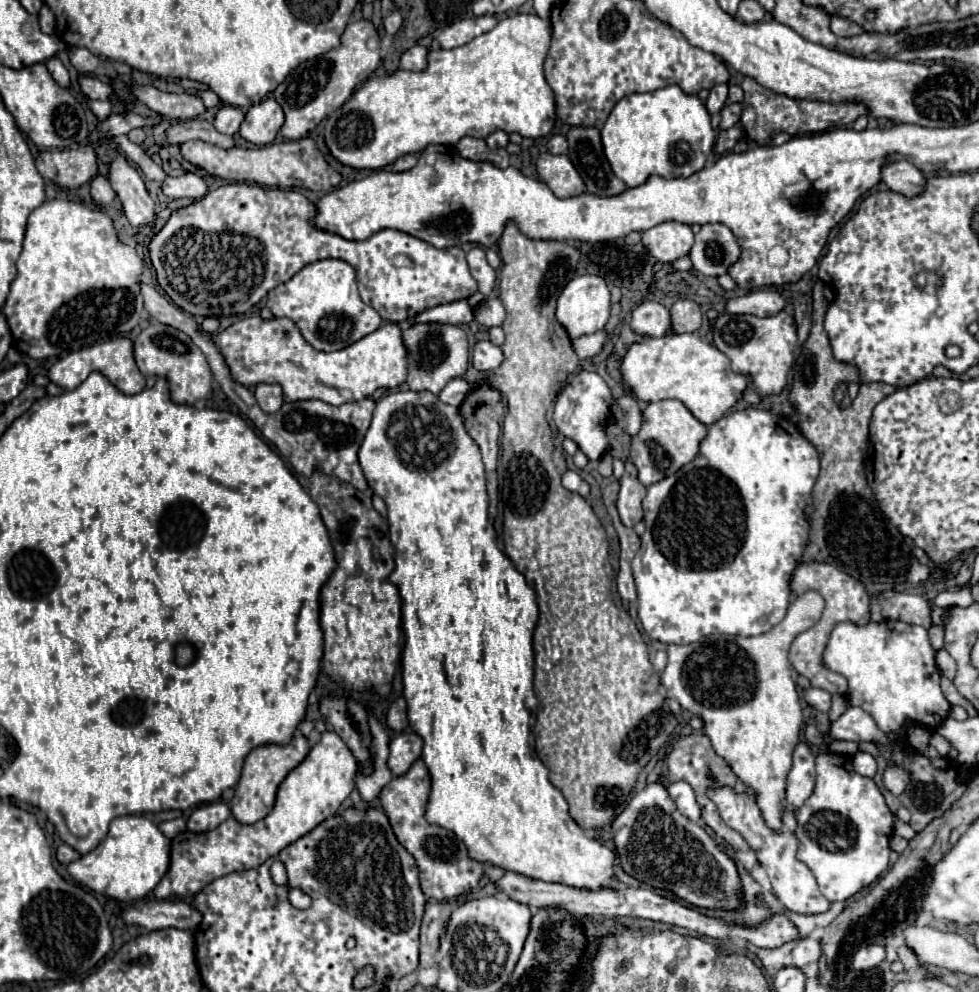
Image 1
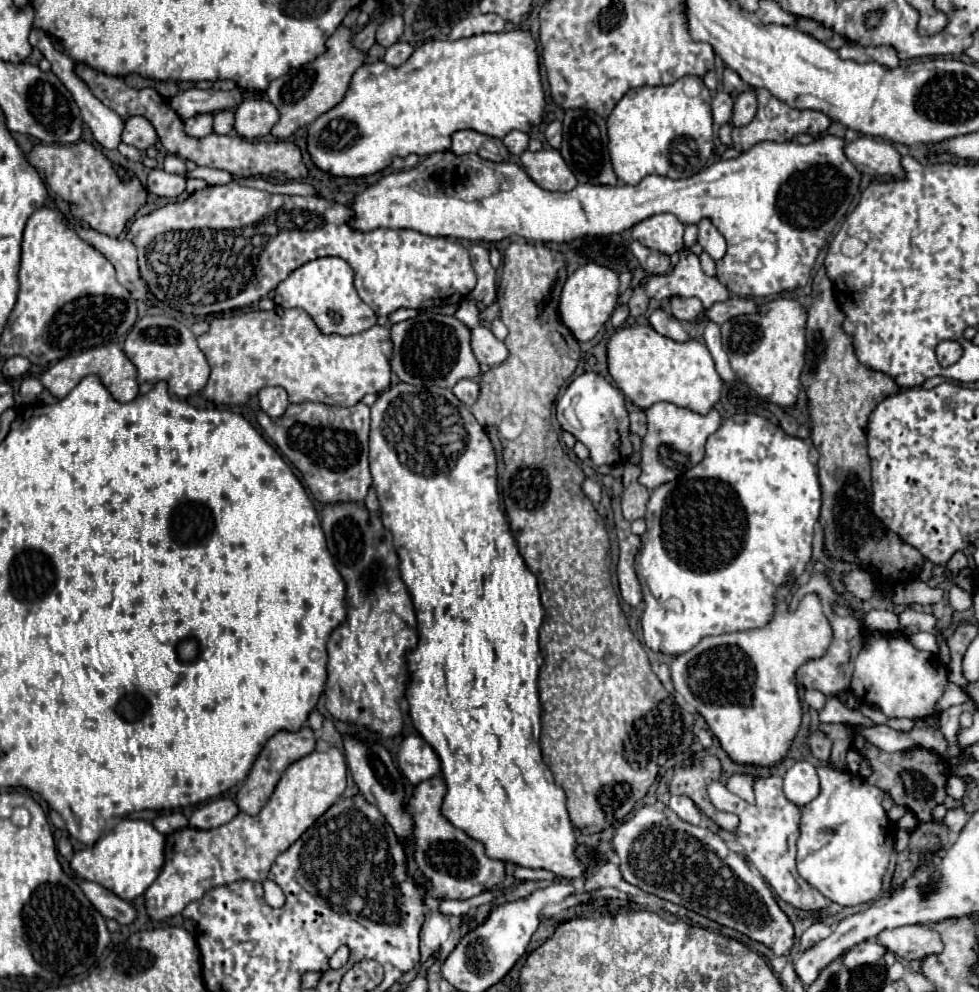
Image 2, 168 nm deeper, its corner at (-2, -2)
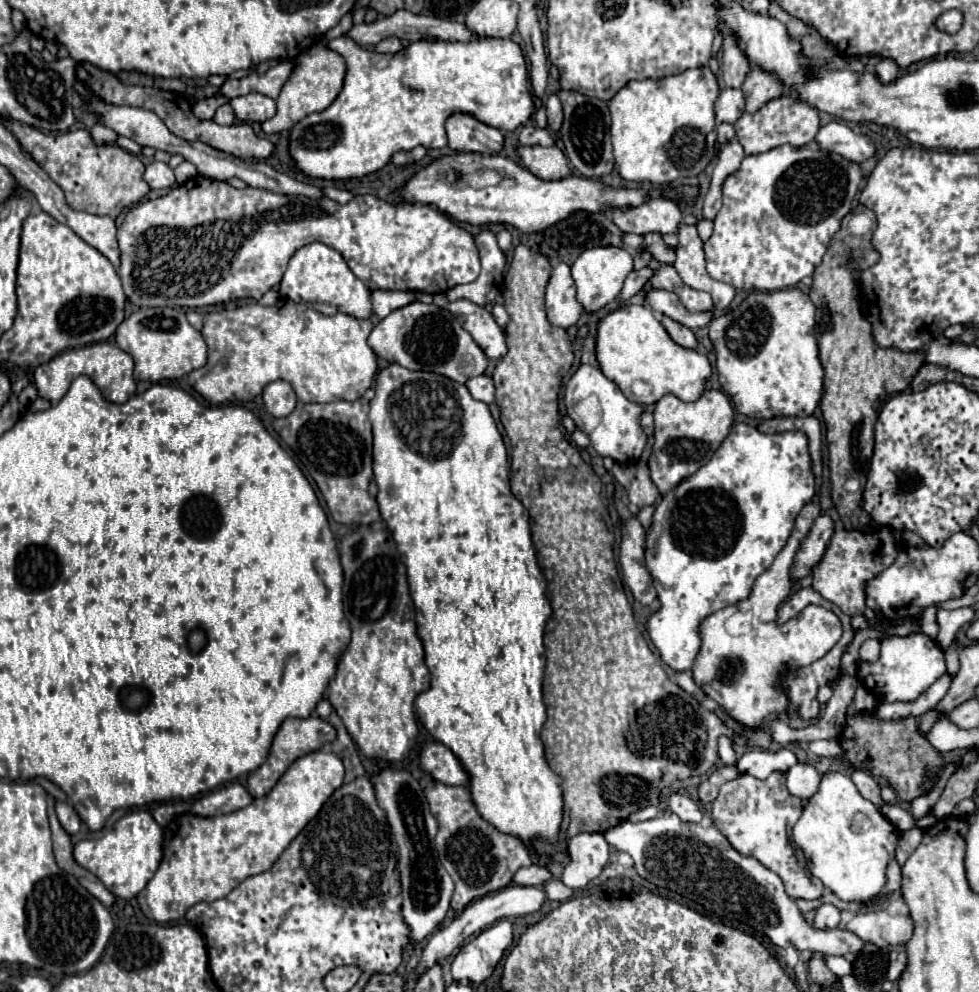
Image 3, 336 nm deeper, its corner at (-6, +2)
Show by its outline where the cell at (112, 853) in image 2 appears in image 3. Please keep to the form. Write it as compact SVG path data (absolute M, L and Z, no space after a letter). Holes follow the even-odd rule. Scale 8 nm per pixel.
M135 811L121 817L115 823L115 827L101 839L79 841L75 845L73 857L81 867L97 875L115 897L133 899L155 875L161 863L161 851L163 851L163 831L159 823L151 817L149 811Z

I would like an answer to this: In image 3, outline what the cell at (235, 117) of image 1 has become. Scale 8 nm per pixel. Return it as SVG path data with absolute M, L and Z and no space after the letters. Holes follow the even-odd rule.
M229 103L221 105L221 107L217 109L217 113L215 113L213 121L215 121L215 123L219 123L219 125L233 125L233 123L235 123L235 115L233 115L231 105L229 105Z

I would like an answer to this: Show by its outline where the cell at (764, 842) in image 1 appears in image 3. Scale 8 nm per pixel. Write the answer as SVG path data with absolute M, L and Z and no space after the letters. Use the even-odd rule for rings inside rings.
M775 771L767 779L757 779L745 773L735 781L723 783L719 789L719 797L713 803L711 817L719 831L741 855L755 857L759 863L781 877L789 897L819 899L823 895L823 885L811 877L801 851L791 841L791 829L801 817L801 811L803 801L789 795L785 787L785 773Z

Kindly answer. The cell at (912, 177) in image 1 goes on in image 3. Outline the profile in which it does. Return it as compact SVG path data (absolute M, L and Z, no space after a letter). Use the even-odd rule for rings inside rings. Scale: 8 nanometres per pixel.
M831 121L819 129L815 137L821 149L843 155L849 161L861 163L875 155L875 143L869 135L855 135L845 123Z

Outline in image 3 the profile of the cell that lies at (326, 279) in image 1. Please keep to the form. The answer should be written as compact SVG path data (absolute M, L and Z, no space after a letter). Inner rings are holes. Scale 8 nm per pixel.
M323 243L305 245L291 257L279 293L281 297L287 297L291 301L301 299L303 303L311 303L311 307L323 315L345 313L355 319L369 319L373 313L367 287L353 275L341 253Z

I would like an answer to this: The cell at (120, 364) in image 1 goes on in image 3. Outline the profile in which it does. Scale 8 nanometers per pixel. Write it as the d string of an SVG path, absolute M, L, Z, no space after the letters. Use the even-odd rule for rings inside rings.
M103 341L85 345L81 349L69 349L53 357L49 363L39 365L35 371L35 387L41 397L51 403L57 403L69 389L71 381L79 375L87 375L101 389L103 397L113 403L125 403L131 395L135 395L135 379L133 379L133 357L121 351L114 342Z

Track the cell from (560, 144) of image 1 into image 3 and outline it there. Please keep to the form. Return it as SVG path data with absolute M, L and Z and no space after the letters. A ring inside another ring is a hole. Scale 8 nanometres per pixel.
M551 95L549 101L547 101L547 127L557 133L561 129L561 123L563 123L563 109L561 109L561 101L557 95Z

